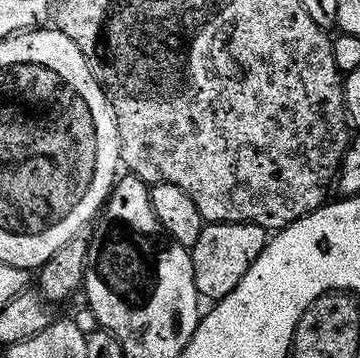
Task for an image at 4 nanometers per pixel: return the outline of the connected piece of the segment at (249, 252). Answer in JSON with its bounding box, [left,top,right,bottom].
[191,221,267,303]

